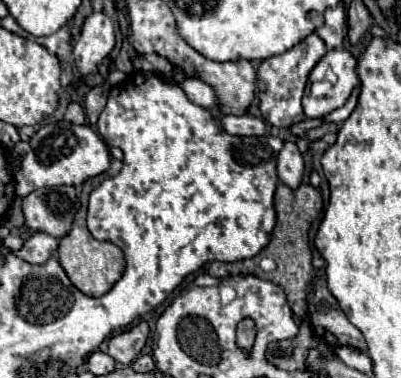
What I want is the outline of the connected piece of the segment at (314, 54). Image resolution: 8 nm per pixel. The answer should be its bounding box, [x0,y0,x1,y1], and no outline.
[258,33,326,127]

